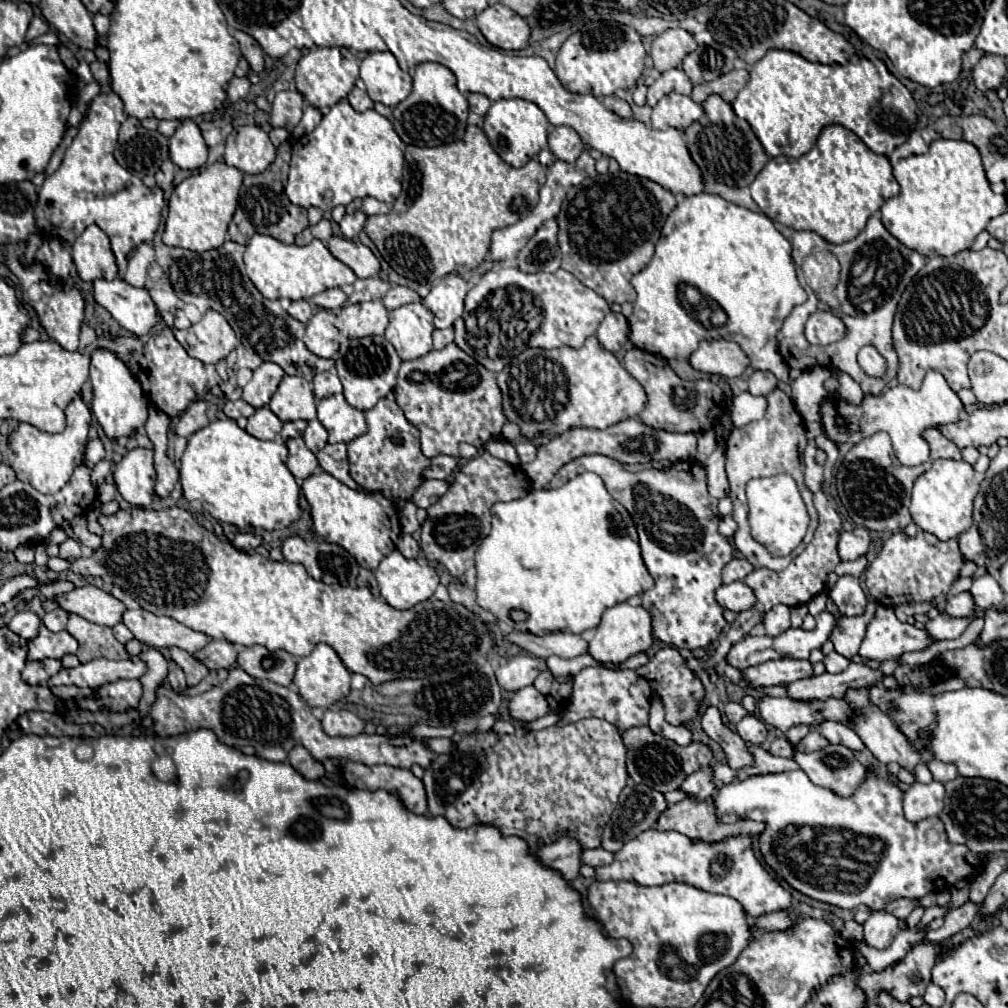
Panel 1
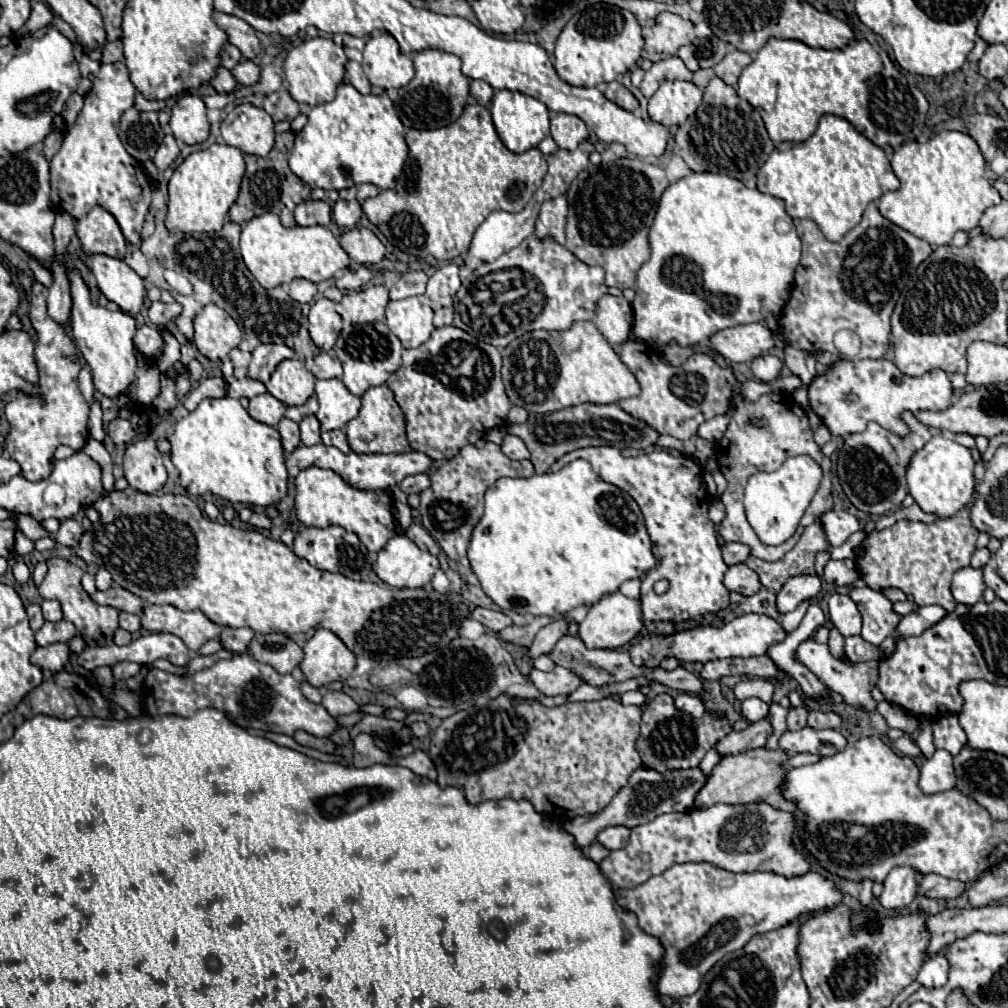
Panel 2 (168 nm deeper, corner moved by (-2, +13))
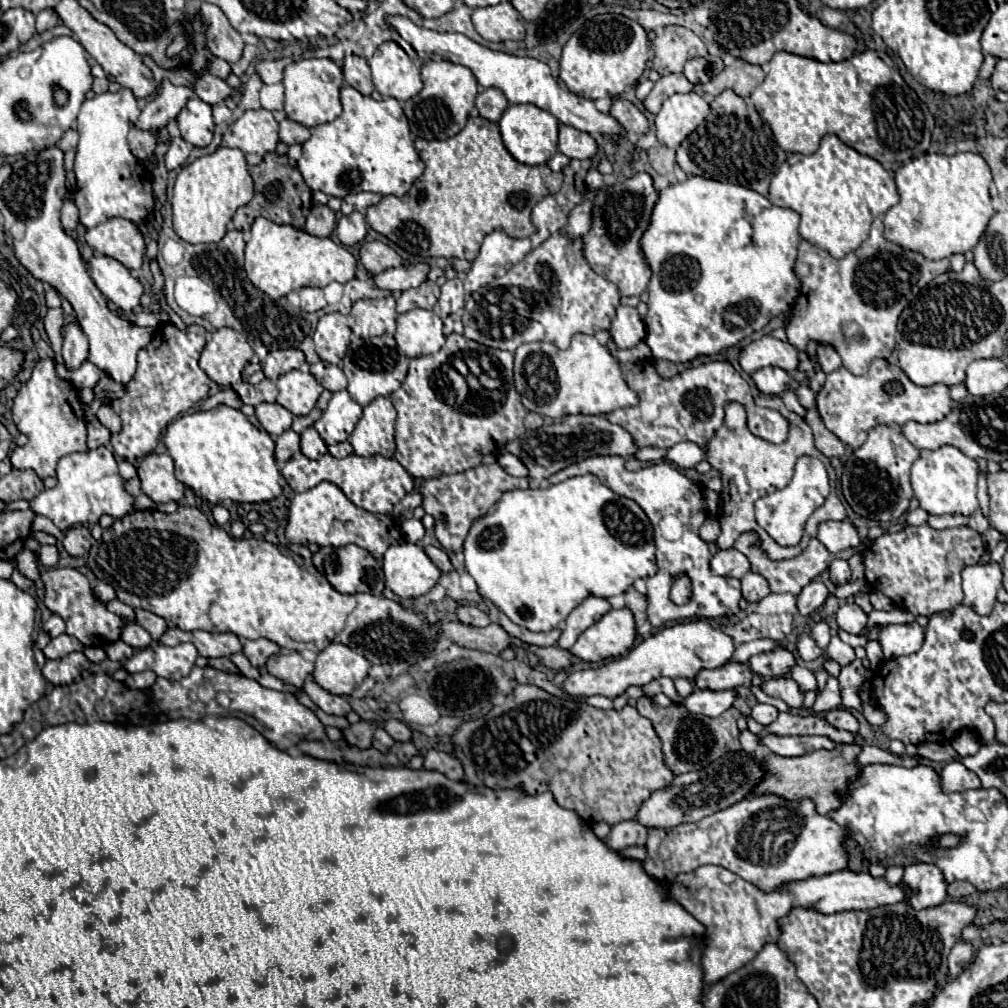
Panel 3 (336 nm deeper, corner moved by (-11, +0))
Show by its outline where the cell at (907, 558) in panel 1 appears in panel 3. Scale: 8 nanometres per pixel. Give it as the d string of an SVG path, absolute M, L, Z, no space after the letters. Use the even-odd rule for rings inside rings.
M928 524L906 526L902 532L878 536L864 552L866 580L872 590L882 592L898 608L904 608L914 616L950 612L962 602L962 568L978 564L982 552L982 536L968 526L950 530L934 530Z

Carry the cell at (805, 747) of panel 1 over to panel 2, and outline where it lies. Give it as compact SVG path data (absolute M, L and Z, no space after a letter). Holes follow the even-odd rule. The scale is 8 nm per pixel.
M811 711L809 713L809 727L811 729L839 729L841 717L833 711Z

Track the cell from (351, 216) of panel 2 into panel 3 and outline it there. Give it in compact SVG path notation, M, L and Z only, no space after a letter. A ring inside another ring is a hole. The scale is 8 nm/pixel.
M352 212L342 216L336 226L336 236L344 246L354 246L366 236L366 218L362 212Z

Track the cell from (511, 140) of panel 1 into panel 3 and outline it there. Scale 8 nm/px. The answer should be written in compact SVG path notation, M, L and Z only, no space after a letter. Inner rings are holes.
M510 104L500 120L500 134L508 152L522 164L546 164L558 152L558 120L534 104Z

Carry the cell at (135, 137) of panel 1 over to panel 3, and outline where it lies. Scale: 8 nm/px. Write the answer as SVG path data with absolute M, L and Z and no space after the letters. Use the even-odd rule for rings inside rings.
M136 126L130 128L128 144L130 144L132 154L134 154L140 162L146 162L146 158L154 152L156 140L158 140L158 132L156 132L156 130L138 130Z

